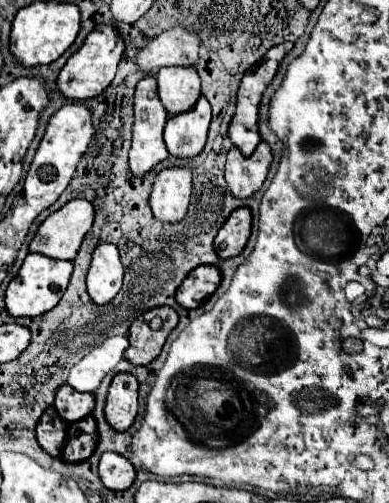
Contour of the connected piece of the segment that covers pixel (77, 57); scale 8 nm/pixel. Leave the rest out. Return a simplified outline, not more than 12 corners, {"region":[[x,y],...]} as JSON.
{"region":[[97,24],[63,66],[61,94],[99,96],[115,78],[125,42]]}

